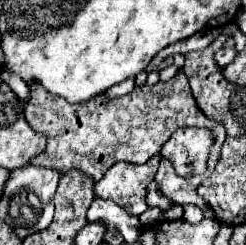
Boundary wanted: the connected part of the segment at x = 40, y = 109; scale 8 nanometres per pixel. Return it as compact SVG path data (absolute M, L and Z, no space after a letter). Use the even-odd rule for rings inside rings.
M179 71L169 81L159 81L155 85L135 85L135 89L123 97L107 99L105 93L97 95L97 99L89 99L85 103L69 103L57 95L49 95L39 83L29 85L29 99L25 103L25 117L27 123L47 135L47 147L41 155L31 159L33 165L49 167L59 173L67 173L71 169L83 171L93 181L99 181L105 171L117 163L117 161L129 161L129 163L145 163L149 157L157 155L161 147L169 141L169 137L181 129L181 127L203 127L213 133L213 149L209 153L209 169L207 173L199 177L179 177L171 165L169 159L161 159L159 171L155 181L161 187L161 193L169 199L173 199L177 205L193 203L203 209L205 217L215 217L211 207L205 203L203 197L199 197L197 187L213 173L215 161L219 159L219 151L225 141L225 129L205 117L201 109L197 107L189 81Z

